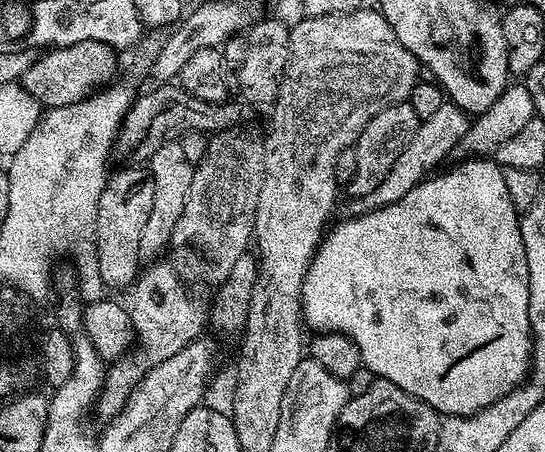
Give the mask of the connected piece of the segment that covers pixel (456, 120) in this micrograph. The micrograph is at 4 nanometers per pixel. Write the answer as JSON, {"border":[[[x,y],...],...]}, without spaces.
{"border":[[[446,100],[433,115],[421,119],[419,128],[415,130],[410,143],[395,160],[394,166],[387,173],[386,180],[370,196],[351,199],[347,203],[349,205],[347,213],[351,217],[368,214],[370,211],[385,207],[386,204],[396,203],[402,196],[406,196],[411,188],[414,188],[433,171],[432,168],[436,167],[455,147],[457,149],[463,143],[471,123],[469,115],[464,110]]]}

